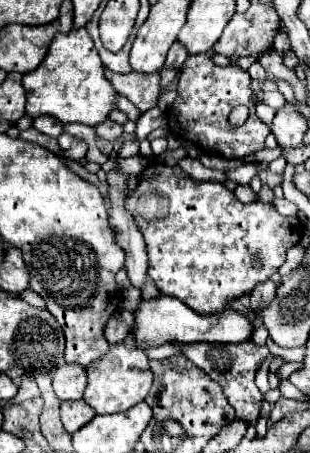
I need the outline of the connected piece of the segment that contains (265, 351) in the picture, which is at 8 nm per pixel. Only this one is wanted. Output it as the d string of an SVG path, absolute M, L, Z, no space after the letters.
M243 342L243 344L189 344L181 348L183 348L183 354L193 364L197 364L205 374L209 374L215 382L219 382L219 386L227 394L229 404L235 408L235 414L239 420L255 422L259 418L259 412L263 406L263 394L255 386L255 372L261 360L271 354L267 346L255 348L251 342Z

